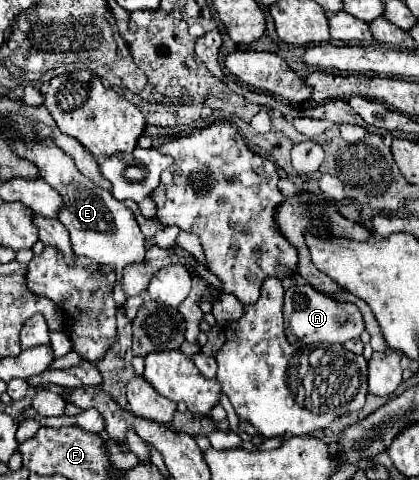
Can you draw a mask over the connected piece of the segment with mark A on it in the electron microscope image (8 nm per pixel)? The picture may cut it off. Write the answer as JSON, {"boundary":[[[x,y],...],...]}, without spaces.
{"boundary":[[[295,284],[285,292],[283,316],[285,316],[285,336],[293,346],[315,342],[343,344],[345,340],[359,338],[359,334],[365,330],[361,312],[357,310],[355,304],[339,304],[327,294],[317,292],[309,284]]]}

